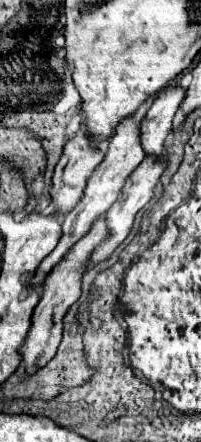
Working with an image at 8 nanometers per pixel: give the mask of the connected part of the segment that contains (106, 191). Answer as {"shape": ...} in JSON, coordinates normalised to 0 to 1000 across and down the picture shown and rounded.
{"shape":[[[642,262],[622,271],[602,271],[602,281],[572,290],[572,308],[542,312],[542,330],[532,330],[532,348],[512,357],[512,367],[473,380],[473,389],[443,398],[433,407],[433,421],[423,421],[423,434],[413,434],[413,448],[403,457],[313,493],[313,511],[323,511],[323,525],[294,543],[294,552],[274,557],[274,566],[194,597],[174,624],[164,624],[164,647],[184,647],[204,656],[204,643],[224,633],[224,624],[244,620],[244,611],[303,588],[303,579],[403,538],[443,525],[453,507],[502,489],[522,484],[562,457],[592,448],[602,439],[602,425],[632,407],[632,398],[662,389],[662,380],[682,380],[682,371],[701,371],[701,362],[721,357],[721,339],[701,335],[701,276],[672,276],[672,262]]]}

